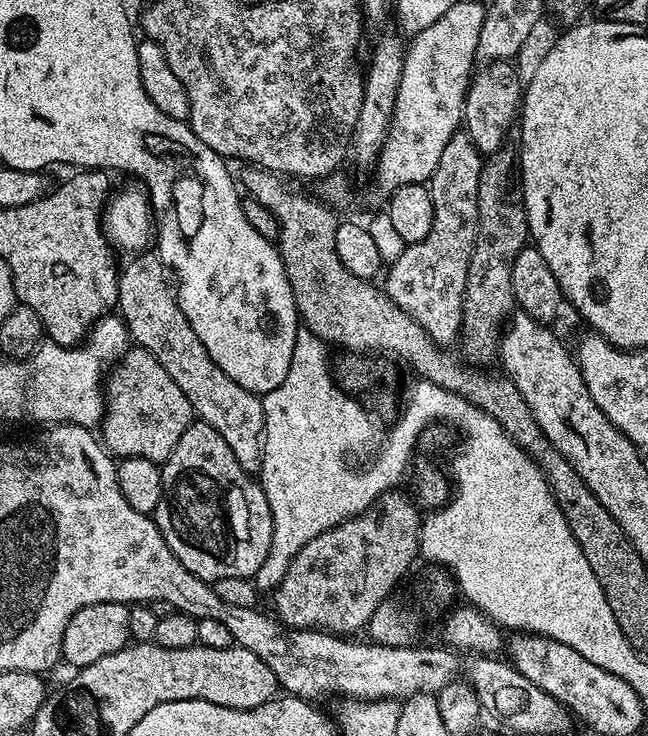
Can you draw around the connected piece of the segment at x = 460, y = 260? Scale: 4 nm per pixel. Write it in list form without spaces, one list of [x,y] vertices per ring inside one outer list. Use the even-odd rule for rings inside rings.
[[[467,131],[453,134],[442,149],[438,170],[427,185],[434,202],[434,226],[422,242],[407,245],[386,268],[388,297],[406,310],[430,334],[434,343],[452,346],[457,343],[466,294],[466,274],[470,270],[472,251],[478,230],[478,178],[482,174],[482,154]]]

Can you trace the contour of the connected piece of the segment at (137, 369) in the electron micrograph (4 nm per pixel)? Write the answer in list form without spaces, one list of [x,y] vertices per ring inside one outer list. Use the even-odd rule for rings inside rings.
[[[129,347],[107,373],[102,443],[113,457],[168,460],[174,446],[178,446],[178,438],[186,434],[193,422],[194,413],[186,394],[182,394],[178,382],[162,370],[162,362],[148,349]]]

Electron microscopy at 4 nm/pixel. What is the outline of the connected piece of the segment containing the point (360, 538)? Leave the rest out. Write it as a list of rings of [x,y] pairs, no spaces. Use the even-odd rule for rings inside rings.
[[[389,490],[377,496],[362,515],[310,538],[290,562],[286,578],[271,593],[276,619],[288,628],[333,634],[367,629],[374,610],[393,595],[396,583],[418,560],[421,523],[422,512],[404,490]]]

